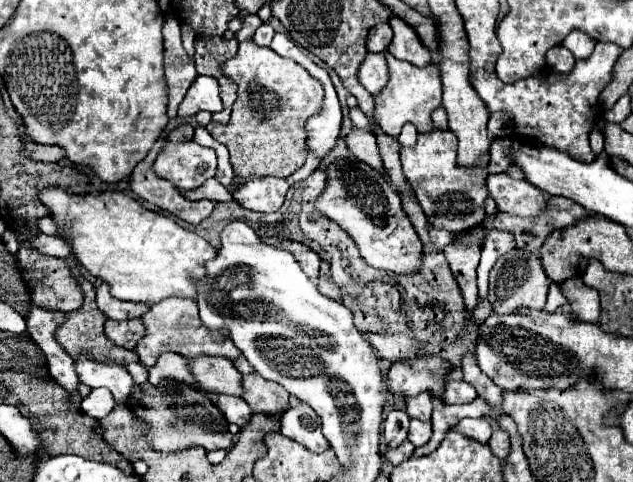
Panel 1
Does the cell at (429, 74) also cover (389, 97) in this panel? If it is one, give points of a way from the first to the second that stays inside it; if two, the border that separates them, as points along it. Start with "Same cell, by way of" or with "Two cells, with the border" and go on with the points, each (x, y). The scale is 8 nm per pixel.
Same cell, by way of (412, 99)

